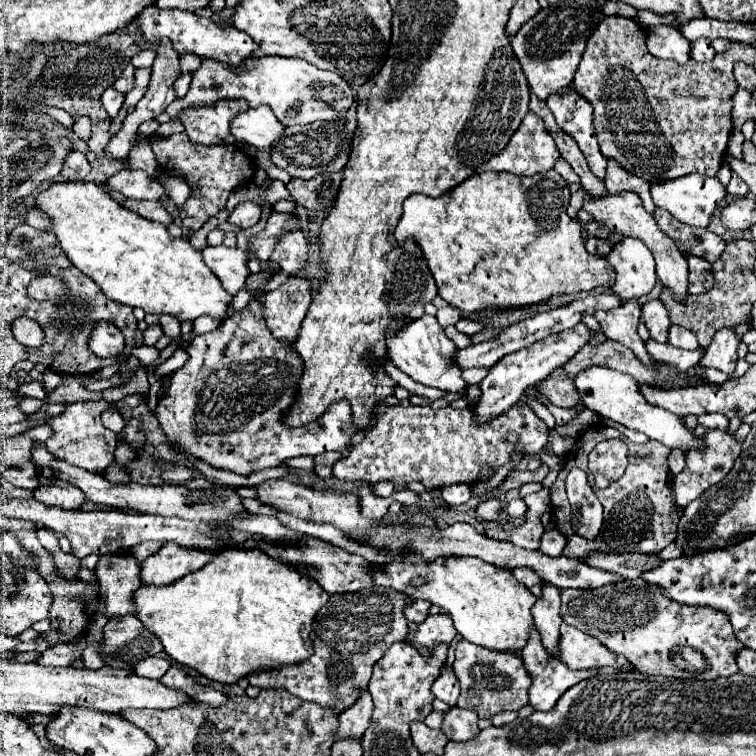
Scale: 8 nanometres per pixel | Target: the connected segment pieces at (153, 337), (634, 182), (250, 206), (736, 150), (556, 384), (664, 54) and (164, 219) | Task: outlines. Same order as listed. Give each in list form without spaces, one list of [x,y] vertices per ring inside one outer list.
[[[160,324],[148,326],[143,331],[144,344],[147,346],[154,346],[156,342],[164,335]]]
[[[607,159],[607,175],[603,181],[605,181],[605,187],[609,193],[635,191],[643,199],[643,207],[649,213],[655,211],[655,205],[653,205],[651,193],[649,193],[649,183],[641,181],[641,177],[633,177],[631,173],[625,173],[625,169],[621,169],[621,165],[617,165],[617,161]]]
[[[239,203],[233,209],[233,213],[229,215],[229,223],[237,225],[241,229],[253,227],[259,219],[261,219],[261,207],[257,203]]]
[[[741,127],[733,128],[731,135],[729,137],[727,152],[730,155],[733,155],[739,160],[742,159],[742,142],[745,141],[745,138],[741,132]]]
[[[561,369],[551,373],[543,383],[539,383],[539,393],[557,407],[577,407],[581,401],[581,395],[577,393],[573,379],[565,377]]]
[[[649,27],[647,29],[647,49],[659,59],[671,59],[677,63],[685,63],[691,59],[691,43],[683,37],[677,27]]]
[[[127,199],[123,205],[127,209],[131,209],[131,211],[135,211],[135,213],[147,217],[149,221],[157,221],[157,223],[161,223],[165,227],[173,221],[173,217],[157,201],[135,201],[135,199]]]

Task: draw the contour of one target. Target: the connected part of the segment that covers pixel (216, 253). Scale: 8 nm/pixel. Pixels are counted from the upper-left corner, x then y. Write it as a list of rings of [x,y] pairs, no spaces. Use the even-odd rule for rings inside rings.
[[[207,245],[201,253],[203,253],[205,265],[221,279],[224,289],[235,296],[249,275],[249,271],[247,271],[249,253],[243,253],[237,247],[227,249],[223,245],[219,245],[219,247]]]

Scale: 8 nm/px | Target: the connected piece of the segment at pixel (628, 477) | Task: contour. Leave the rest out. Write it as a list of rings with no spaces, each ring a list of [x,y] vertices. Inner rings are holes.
[[[595,425],[577,435],[577,443],[573,451],[565,457],[565,467],[559,471],[559,477],[551,489],[551,509],[555,513],[555,525],[559,531],[563,531],[569,539],[563,555],[579,559],[585,557],[589,551],[603,551],[603,553],[659,553],[665,549],[669,543],[673,543],[675,531],[677,531],[677,515],[671,515],[671,499],[669,499],[669,465],[667,465],[667,455],[669,447],[649,441],[645,445],[635,445],[631,443],[621,431],[611,427],[611,439],[623,439],[629,447],[629,465],[615,483],[611,483],[607,489],[595,489],[595,495],[599,497],[605,517],[603,517],[603,527],[595,539],[585,539],[573,531],[571,517],[569,517],[569,501],[565,493],[565,477],[569,467],[583,465],[587,453],[583,453],[583,439],[607,439],[609,437],[609,427]]]

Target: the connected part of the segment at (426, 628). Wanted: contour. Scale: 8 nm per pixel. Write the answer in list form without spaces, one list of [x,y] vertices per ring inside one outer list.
[[[429,615],[423,623],[417,623],[417,629],[407,633],[407,643],[415,649],[419,647],[433,649],[439,643],[451,643],[455,635],[457,631],[449,615],[435,615],[435,617]]]

